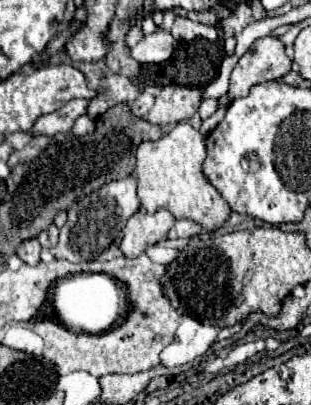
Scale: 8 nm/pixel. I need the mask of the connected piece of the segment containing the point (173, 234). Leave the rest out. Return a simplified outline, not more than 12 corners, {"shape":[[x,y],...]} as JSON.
{"shape":[[177,220],[169,238],[191,238],[201,226],[191,220]]}

